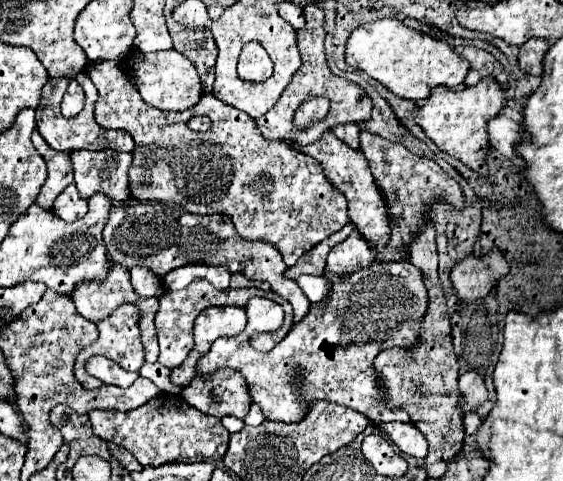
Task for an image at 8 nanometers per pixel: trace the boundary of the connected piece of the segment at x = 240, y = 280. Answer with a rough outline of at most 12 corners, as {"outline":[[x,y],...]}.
{"outline":[[241,273],[231,275],[231,287],[261,287],[267,283],[249,281]]}

